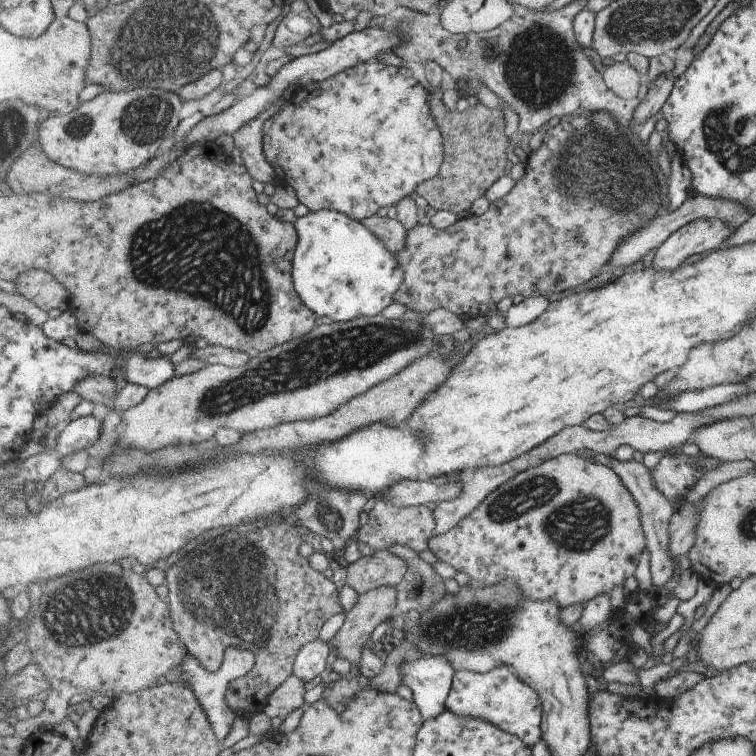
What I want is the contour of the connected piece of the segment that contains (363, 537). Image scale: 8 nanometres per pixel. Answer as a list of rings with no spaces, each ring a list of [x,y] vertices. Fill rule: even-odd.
[[[379,499],[368,513],[368,521],[359,527],[356,538],[360,542],[368,544],[375,551],[386,549],[387,546],[393,546],[393,544],[400,544],[421,554],[428,549],[429,539],[435,534],[435,517],[433,511],[429,510],[427,506],[396,507],[383,499]]]

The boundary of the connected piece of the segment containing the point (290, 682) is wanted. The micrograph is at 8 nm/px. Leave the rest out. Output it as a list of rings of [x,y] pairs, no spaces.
[[[293,674],[270,697],[263,708],[263,712],[269,718],[285,716],[290,719],[293,710],[307,706],[305,691],[305,681]]]

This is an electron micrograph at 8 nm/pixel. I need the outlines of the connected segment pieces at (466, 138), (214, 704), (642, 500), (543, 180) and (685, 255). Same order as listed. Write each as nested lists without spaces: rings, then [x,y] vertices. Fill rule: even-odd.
[[[430,94],[433,97],[432,114],[444,136],[447,158],[441,174],[423,182],[415,192],[436,211],[451,211],[461,216],[463,212],[471,212],[475,202],[505,174],[505,164],[512,157],[510,150],[513,146],[505,136],[501,109],[487,109],[471,102],[469,109],[463,112],[447,112],[441,96]]]
[[[192,655],[177,669],[181,676],[179,682],[190,683],[217,738],[221,741],[227,738],[237,718],[227,700],[230,682],[227,682],[221,673],[207,670]]]
[[[616,452],[606,456],[610,457],[611,468],[622,477],[622,481],[631,491],[631,494],[634,494],[635,500],[638,502],[639,508],[642,511],[642,523],[646,531],[646,546],[650,551],[649,565],[652,584],[656,587],[665,587],[669,584],[669,580],[673,580],[677,576],[675,574],[677,567],[680,571],[679,578],[681,578],[682,574],[682,569],[679,564],[675,564],[677,558],[674,559],[672,555],[670,541],[670,524],[676,507],[669,502],[665,495],[662,495],[658,491],[656,484],[653,482],[650,468],[647,468],[638,457],[630,461],[622,461],[616,455]]]
[[[584,110],[577,114],[564,116],[557,125],[550,128],[544,135],[543,142],[538,149],[527,149],[527,166],[523,176],[517,181],[516,187],[505,198],[492,203],[491,208],[485,214],[471,215],[468,218],[459,219],[449,228],[438,229],[431,222],[427,225],[417,224],[414,229],[406,232],[406,243],[404,249],[394,253],[405,272],[405,281],[397,292],[395,301],[403,304],[406,309],[415,310],[417,317],[423,313],[430,313],[435,309],[447,309],[457,313],[464,318],[475,318],[476,316],[487,316],[497,304],[513,296],[532,297],[533,295],[561,294],[569,288],[577,288],[587,284],[591,278],[603,272],[614,258],[615,251],[620,244],[631,235],[638,233],[642,227],[652,221],[662,209],[664,198],[668,197],[666,184],[663,182],[656,165],[650,165],[646,151],[635,150],[633,144],[627,140],[627,134],[621,130],[621,124],[617,117],[606,110]]]
[[[697,219],[683,228],[677,229],[657,250],[652,266],[664,271],[672,271],[690,262],[697,255],[709,254],[719,250],[722,243],[735,229],[730,229],[721,219]]]

